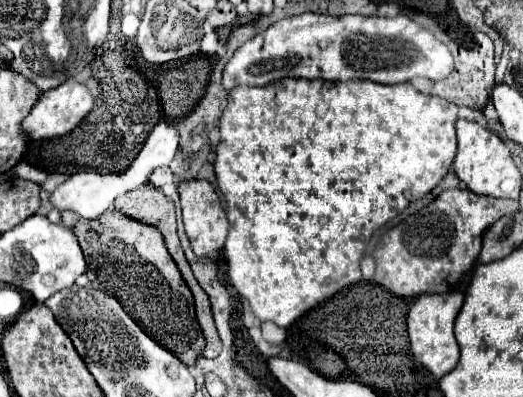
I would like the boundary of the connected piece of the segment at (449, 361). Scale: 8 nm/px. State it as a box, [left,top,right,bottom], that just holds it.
[406,291,464,379]

